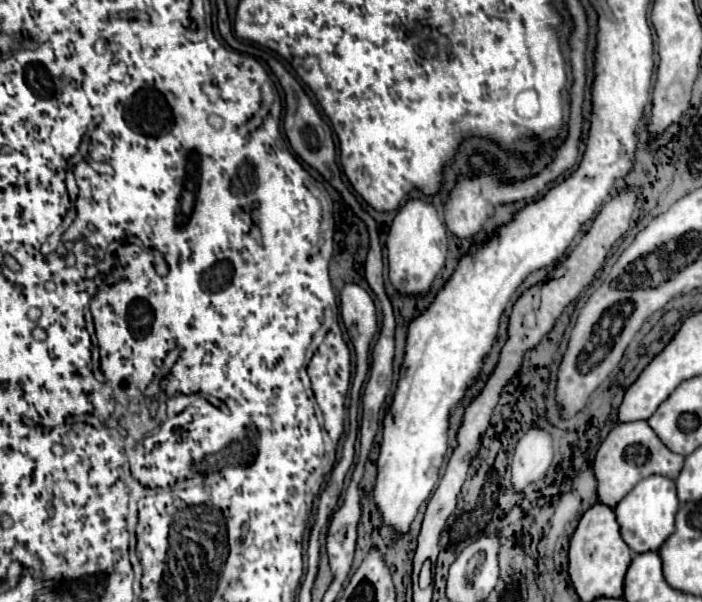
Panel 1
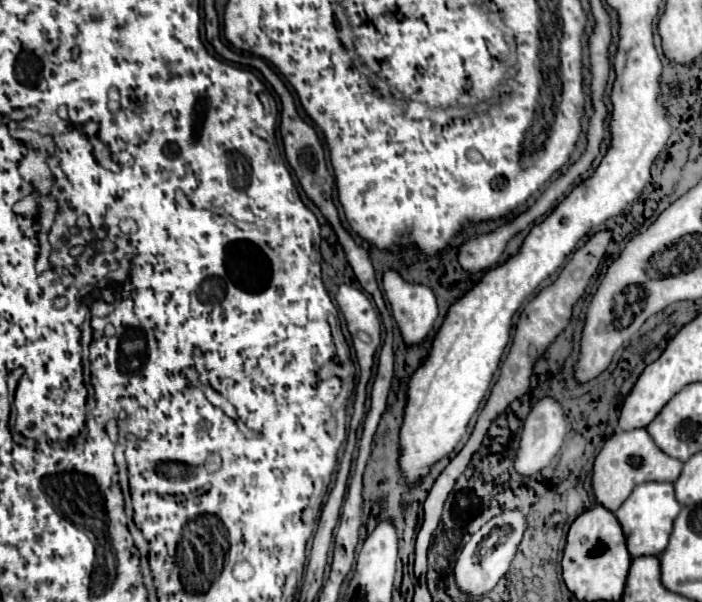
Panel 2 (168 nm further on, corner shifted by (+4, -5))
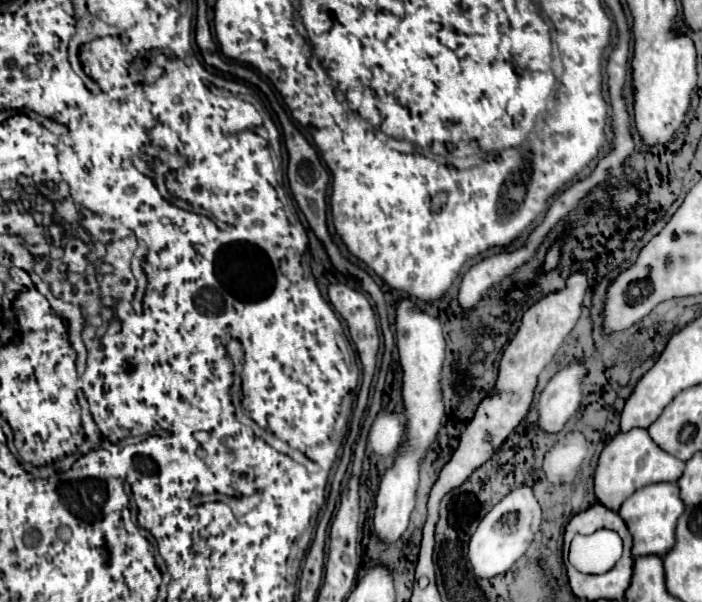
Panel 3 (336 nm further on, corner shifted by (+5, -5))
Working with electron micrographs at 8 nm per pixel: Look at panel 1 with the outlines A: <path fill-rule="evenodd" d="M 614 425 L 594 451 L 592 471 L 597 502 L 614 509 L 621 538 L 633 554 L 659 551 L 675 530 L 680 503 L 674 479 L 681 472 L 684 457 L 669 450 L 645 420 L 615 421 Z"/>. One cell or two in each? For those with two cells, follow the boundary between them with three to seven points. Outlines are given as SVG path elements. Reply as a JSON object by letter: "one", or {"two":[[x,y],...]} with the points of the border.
{"A":{"two":[[673,479],[659,474],[643,477],[614,506],[614,509]]}}

